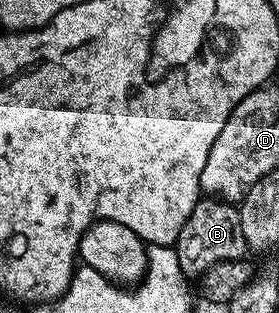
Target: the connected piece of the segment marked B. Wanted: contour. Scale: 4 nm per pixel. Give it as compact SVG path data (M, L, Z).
M201 198L190 210L190 218L186 218L186 226L182 226L182 234L178 234L174 251L178 254L178 266L185 277L200 278L215 263L227 260L243 260L250 249L246 242L246 234L242 234L242 218L240 209L235 203L215 198Z

